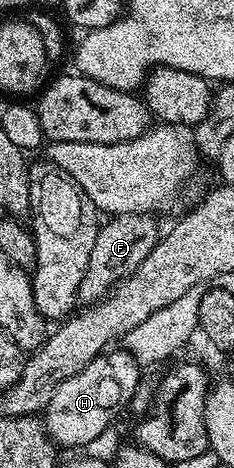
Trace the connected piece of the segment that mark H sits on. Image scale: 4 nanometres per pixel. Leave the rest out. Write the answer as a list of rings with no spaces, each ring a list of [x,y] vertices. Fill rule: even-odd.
[[[124,348],[112,350],[100,354],[95,360],[91,360],[91,364],[87,364],[87,368],[63,380],[63,384],[55,388],[55,396],[51,396],[51,400],[46,404],[43,411],[45,430],[58,447],[92,447],[103,430],[117,422],[115,420],[121,406],[128,407],[137,395],[137,388],[143,382],[142,363]]]

